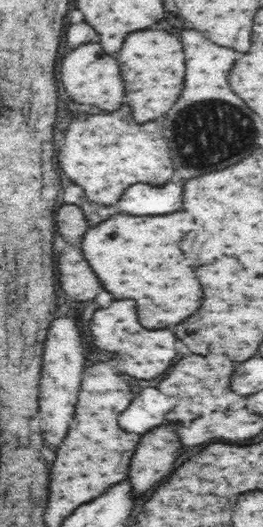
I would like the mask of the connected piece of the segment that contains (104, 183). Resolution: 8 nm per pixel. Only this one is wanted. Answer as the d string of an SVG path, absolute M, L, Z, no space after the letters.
M122 107L108 115L80 113L72 119L64 147L58 151L58 163L62 171L86 191L86 197L94 203L114 205L118 197L134 183L166 185L172 175L172 155L164 139L162 125L156 121L138 125L130 115L130 107Z

